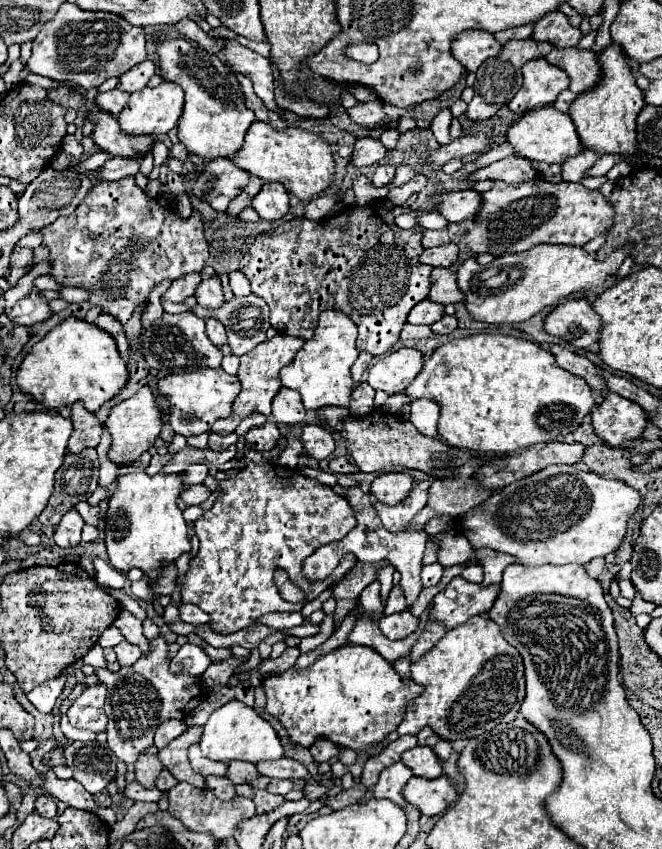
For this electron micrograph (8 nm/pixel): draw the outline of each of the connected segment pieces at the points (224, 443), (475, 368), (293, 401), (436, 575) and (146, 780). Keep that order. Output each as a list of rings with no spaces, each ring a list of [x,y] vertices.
[[[210,432],[208,438],[208,447],[214,451],[223,451],[230,445],[236,444],[238,439],[239,437],[235,433],[221,436],[219,434]]]
[[[475,334],[439,346],[431,358],[425,360],[423,372],[407,386],[405,396],[409,402],[429,398],[441,408],[437,432],[445,444],[483,454],[509,454],[533,444],[565,440],[565,436],[573,434],[573,430],[581,426],[583,418],[595,406],[595,398],[587,382],[559,368],[551,352],[523,338],[493,334]]]
[[[281,388],[273,398],[273,418],[281,424],[301,424],[305,420],[305,406],[295,390]]]
[[[437,562],[431,566],[423,566],[423,572],[421,572],[423,586],[435,586],[441,580],[441,574],[443,574],[443,566]]]
[[[151,746],[151,750],[145,750],[139,754],[135,762],[135,774],[137,774],[137,782],[143,788],[153,788],[161,770],[163,770],[163,764],[157,758],[157,746]]]

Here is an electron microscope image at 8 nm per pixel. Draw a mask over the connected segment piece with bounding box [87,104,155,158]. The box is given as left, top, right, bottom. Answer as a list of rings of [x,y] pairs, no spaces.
[[[95,104],[93,110],[87,114],[87,118],[95,120],[95,130],[93,130],[93,140],[95,144],[109,152],[111,156],[121,156],[121,158],[135,158],[135,156],[145,156],[151,152],[155,138],[153,136],[125,136],[119,130],[119,122],[113,114],[101,112]]]

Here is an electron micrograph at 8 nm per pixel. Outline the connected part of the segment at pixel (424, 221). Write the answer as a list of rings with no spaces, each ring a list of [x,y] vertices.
[[[427,212],[427,214],[423,214],[423,216],[417,218],[417,224],[421,224],[423,228],[443,228],[449,222],[443,216],[437,218],[437,212]]]

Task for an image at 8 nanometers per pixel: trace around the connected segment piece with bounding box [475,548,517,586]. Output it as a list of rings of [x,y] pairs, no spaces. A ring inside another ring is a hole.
[[[477,550],[475,558],[479,560],[479,564],[483,566],[483,584],[491,586],[491,584],[499,584],[501,582],[501,574],[509,564],[517,564],[517,560],[513,556],[507,554],[497,554],[493,550]]]

